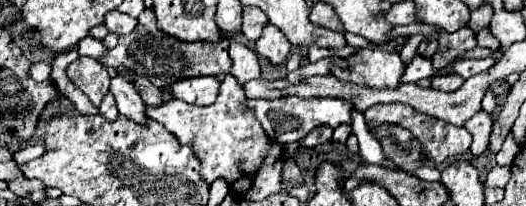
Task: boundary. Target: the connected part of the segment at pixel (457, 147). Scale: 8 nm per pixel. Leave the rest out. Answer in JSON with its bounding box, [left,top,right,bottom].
[363,103,472,165]

